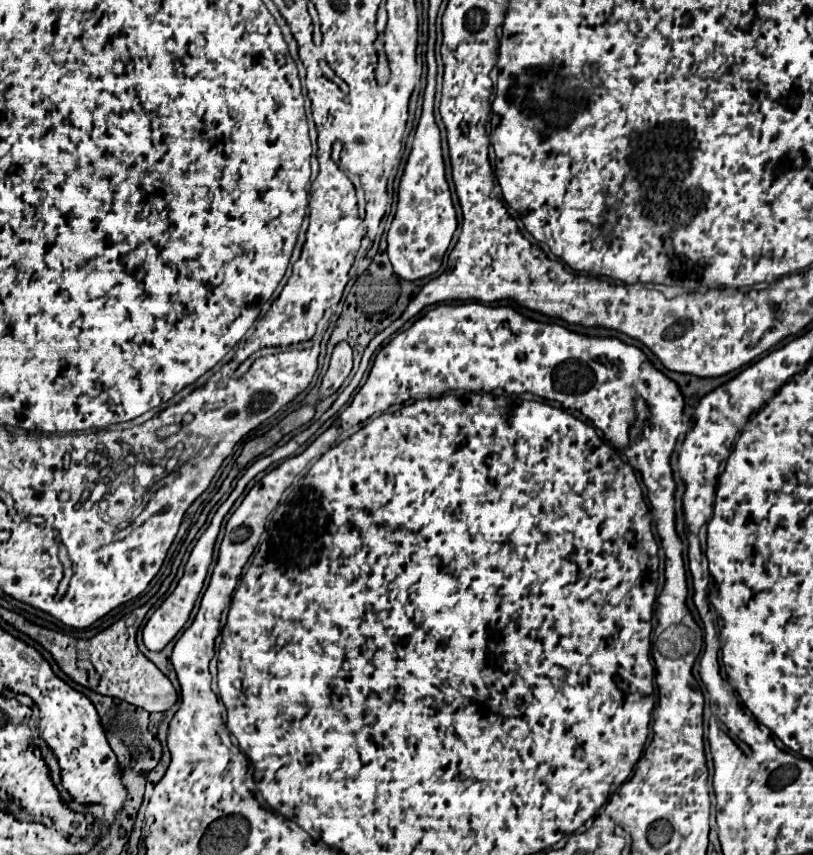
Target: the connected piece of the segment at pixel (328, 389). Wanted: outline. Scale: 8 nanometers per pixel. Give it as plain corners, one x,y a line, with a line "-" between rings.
338,343
332,353
330,367
322,379
322,387
320,387
322,397
336,393
344,383
344,379
350,375
350,371
352,371
352,349
348,343

